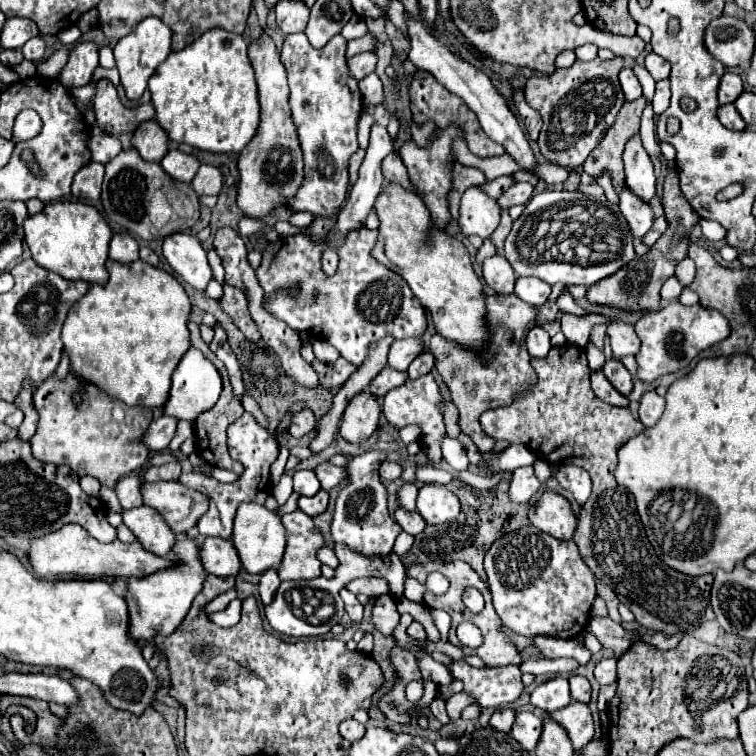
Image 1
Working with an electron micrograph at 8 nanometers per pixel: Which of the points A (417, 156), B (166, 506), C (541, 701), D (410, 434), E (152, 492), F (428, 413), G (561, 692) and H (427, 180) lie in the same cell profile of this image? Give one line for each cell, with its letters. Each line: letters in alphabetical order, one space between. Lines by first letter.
A H
B E
C G
D
F

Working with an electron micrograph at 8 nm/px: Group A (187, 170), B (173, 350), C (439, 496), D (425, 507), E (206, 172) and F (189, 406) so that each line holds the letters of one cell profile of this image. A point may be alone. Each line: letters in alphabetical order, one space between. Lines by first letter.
A
B
C D
E
F

